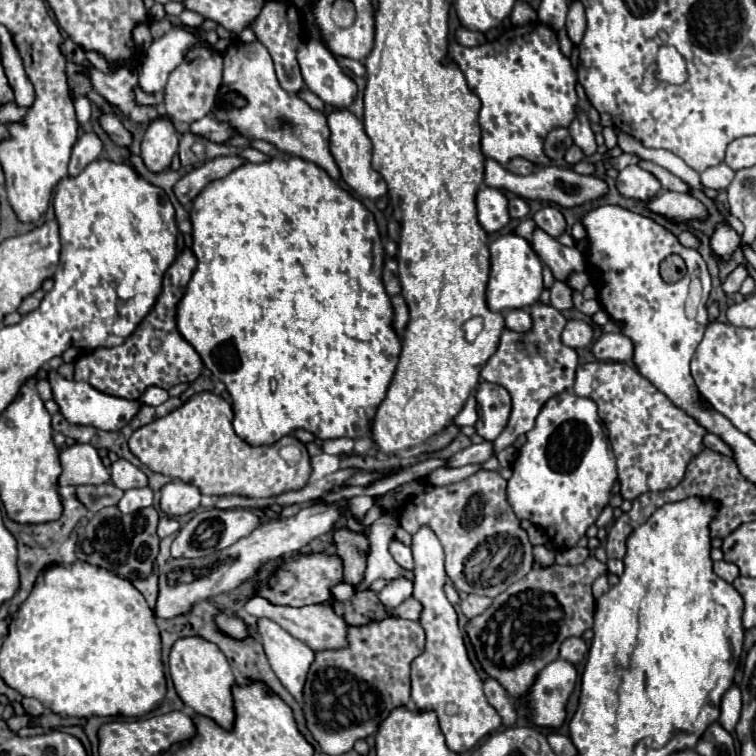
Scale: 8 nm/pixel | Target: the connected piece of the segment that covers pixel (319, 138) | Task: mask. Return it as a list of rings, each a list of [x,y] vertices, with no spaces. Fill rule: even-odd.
[[[235,41],[227,47],[227,51],[223,53],[223,59],[225,59],[223,85],[219,89],[219,95],[229,89],[239,91],[241,95],[247,97],[249,103],[247,103],[247,107],[239,109],[239,111],[227,111],[223,107],[217,107],[215,109],[217,119],[229,121],[231,127],[235,127],[245,137],[265,139],[283,153],[313,161],[315,165],[323,167],[333,179],[337,179],[339,169],[329,153],[329,127],[327,127],[325,115],[321,111],[311,109],[297,95],[283,91],[283,87],[277,81],[275,65],[273,65],[273,59],[271,59],[267,47],[263,47],[263,43],[259,43],[259,41],[253,41],[253,43]]]

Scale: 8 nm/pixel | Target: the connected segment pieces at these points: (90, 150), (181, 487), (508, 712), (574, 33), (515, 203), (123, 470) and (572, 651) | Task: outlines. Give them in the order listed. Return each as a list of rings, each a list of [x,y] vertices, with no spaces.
[[[83,133],[83,137],[73,147],[71,161],[69,161],[69,175],[79,175],[79,171],[83,171],[87,163],[99,157],[101,149],[103,149],[103,143],[95,133]]]
[[[173,479],[161,487],[159,507],[169,517],[179,517],[195,511],[199,507],[199,501],[201,501],[201,493],[193,483]]]
[[[487,677],[485,679],[485,695],[489,699],[489,703],[497,709],[497,713],[501,715],[503,719],[503,725],[513,725],[515,719],[517,719],[517,711],[515,711],[515,705],[511,703],[511,699],[507,697],[507,691],[503,689],[503,685],[493,679],[493,677]]]
[[[573,1],[567,15],[567,33],[575,45],[581,43],[585,31],[585,7],[581,1]]]
[[[513,197],[509,200],[509,214],[515,219],[523,219],[529,213],[529,205],[522,197]]]
[[[117,459],[111,465],[111,483],[115,483],[119,489],[133,489],[133,487],[145,487],[147,485],[147,475],[129,463],[127,459]]]
[[[569,637],[561,645],[561,659],[569,663],[579,663],[587,653],[587,643],[581,637]]]

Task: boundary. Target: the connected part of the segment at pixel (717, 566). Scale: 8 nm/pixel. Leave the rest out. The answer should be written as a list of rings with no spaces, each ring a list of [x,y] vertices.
[[[715,561],[715,563],[713,563],[713,569],[715,569],[715,573],[717,573],[721,579],[725,579],[727,583],[731,583],[731,581],[739,575],[739,569],[737,569],[733,563],[727,563],[727,561]]]

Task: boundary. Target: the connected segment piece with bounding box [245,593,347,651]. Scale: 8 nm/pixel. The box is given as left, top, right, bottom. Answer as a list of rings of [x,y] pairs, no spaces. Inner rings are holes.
[[[249,595],[245,601],[245,611],[255,615],[255,617],[269,617],[275,623],[279,623],[287,633],[291,633],[295,639],[307,643],[313,651],[323,651],[327,647],[345,647],[347,641],[343,639],[345,631],[345,621],[335,613],[333,607],[325,603],[315,603],[315,605],[303,605],[303,607],[291,607],[291,605],[275,605],[269,599],[261,595]]]

